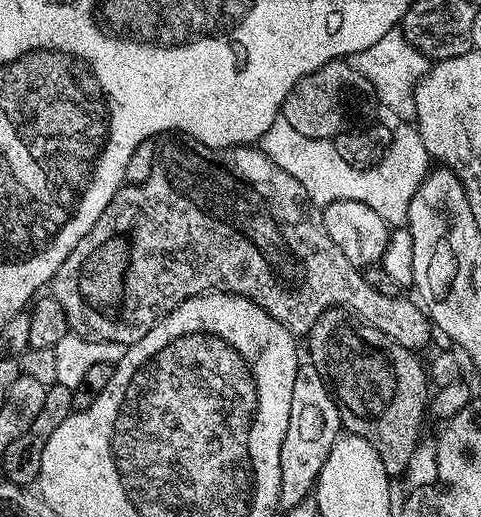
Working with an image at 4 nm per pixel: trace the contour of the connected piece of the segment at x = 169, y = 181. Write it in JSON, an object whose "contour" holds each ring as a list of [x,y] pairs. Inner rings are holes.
{"contour":[[[192,139],[177,140],[181,141],[169,141],[165,146],[161,145],[158,148],[154,166],[151,167],[151,173],[145,182],[139,182],[138,185],[126,184],[117,190],[111,203],[107,203],[107,211],[103,211],[95,227],[91,227],[91,231],[87,231],[87,235],[79,239],[75,251],[71,251],[67,259],[63,259],[59,271],[53,276],[51,296],[59,303],[59,307],[63,307],[72,332],[92,341],[110,341],[128,347],[139,339],[143,339],[143,335],[147,335],[147,331],[155,327],[157,320],[166,317],[172,309],[179,307],[188,297],[220,291],[236,293],[238,297],[248,297],[250,301],[263,307],[263,311],[271,314],[276,321],[286,325],[289,332],[294,335],[308,334],[313,324],[317,322],[317,318],[325,310],[340,307],[352,314],[358,322],[370,325],[372,329],[383,331],[383,335],[387,335],[403,347],[421,351],[421,348],[428,343],[429,329],[431,330],[429,314],[416,300],[408,301],[408,296],[392,298],[372,290],[370,284],[365,281],[362,270],[349,262],[347,255],[343,255],[343,251],[339,251],[335,243],[331,243],[331,235],[327,235],[327,227],[323,227],[321,209],[314,205],[307,191],[303,191],[299,179],[291,179],[291,175],[287,175],[283,167],[275,167],[275,163],[271,163],[271,159],[267,159],[267,155],[253,145],[232,145],[229,149],[212,149]]]}

